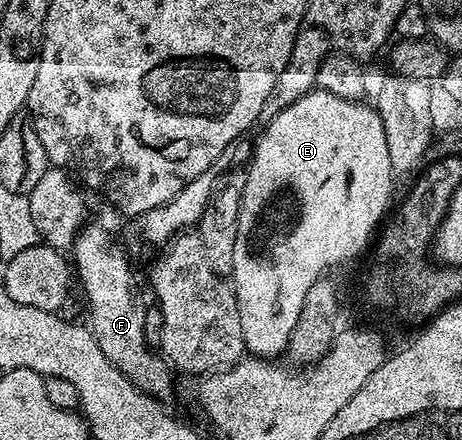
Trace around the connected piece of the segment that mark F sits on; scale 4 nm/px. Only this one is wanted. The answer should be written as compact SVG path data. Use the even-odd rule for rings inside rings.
M88 223L75 237L73 268L77 278L83 282L87 302L91 306L89 327L95 333L101 354L109 358L121 375L127 377L135 387L160 402L171 396L170 363L158 351L151 352L147 345L147 308L139 304L135 288L131 285L131 268L123 252L111 241L111 236L99 224Z

